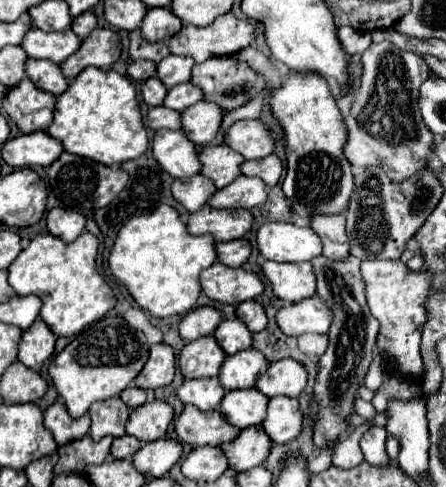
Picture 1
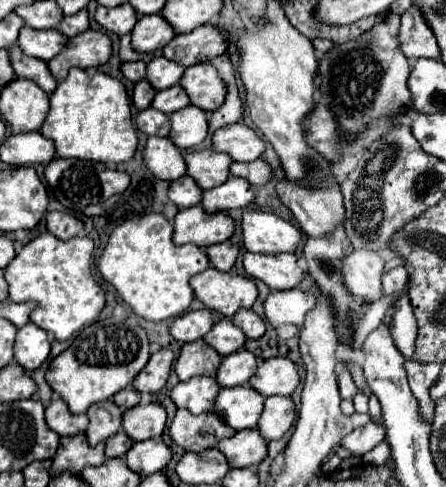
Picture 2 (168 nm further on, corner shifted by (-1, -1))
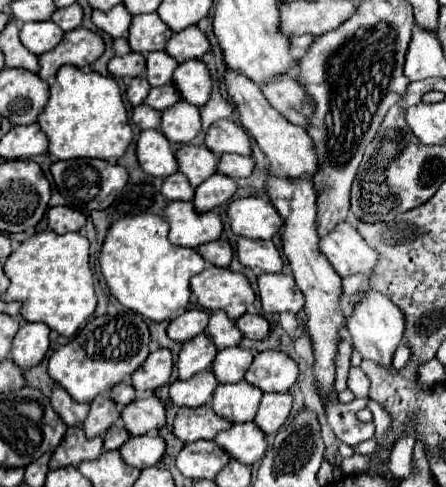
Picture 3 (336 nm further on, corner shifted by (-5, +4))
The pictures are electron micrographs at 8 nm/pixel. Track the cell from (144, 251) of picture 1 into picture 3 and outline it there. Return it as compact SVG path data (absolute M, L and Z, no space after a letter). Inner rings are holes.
M140 214L140 216L120 218L118 222L114 222L110 226L104 246L102 246L102 252L100 252L100 270L104 274L104 280L110 288L110 292L126 308L142 314L148 320L156 320L156 322L170 320L188 306L190 278L206 268L206 260L194 248L176 246L168 240L168 228L170 228L168 222L156 214Z

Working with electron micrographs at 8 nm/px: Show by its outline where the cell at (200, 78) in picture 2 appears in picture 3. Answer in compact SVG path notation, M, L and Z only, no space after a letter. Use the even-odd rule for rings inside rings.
M186 60L174 72L174 86L186 102L202 108L212 94L212 76L208 66L202 60Z

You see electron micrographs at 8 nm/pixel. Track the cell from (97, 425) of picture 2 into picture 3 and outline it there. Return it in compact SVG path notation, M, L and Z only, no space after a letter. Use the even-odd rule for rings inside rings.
M102 394L96 396L90 402L90 414L84 420L84 432L88 438L96 438L108 432L110 424L114 424L120 418L120 412L114 404L114 400L110 398L110 394Z

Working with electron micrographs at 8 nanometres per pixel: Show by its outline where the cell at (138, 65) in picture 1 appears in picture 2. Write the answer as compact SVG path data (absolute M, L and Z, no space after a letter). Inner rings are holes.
M132 61L132 63L122 63L120 65L120 71L122 75L132 81L132 83L138 83L146 77L146 63L144 61Z

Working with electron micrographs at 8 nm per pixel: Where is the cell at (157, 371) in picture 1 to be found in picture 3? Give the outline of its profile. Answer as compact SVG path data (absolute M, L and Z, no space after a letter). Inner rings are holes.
M158 348L146 358L146 364L138 368L132 376L132 386L136 390L156 390L170 380L174 368L174 358L168 348Z

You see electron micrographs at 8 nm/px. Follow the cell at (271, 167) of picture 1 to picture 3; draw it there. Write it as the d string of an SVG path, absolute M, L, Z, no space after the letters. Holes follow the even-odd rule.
M226 154L220 156L218 172L236 178L246 178L254 172L254 158L252 156L238 156L238 154Z

